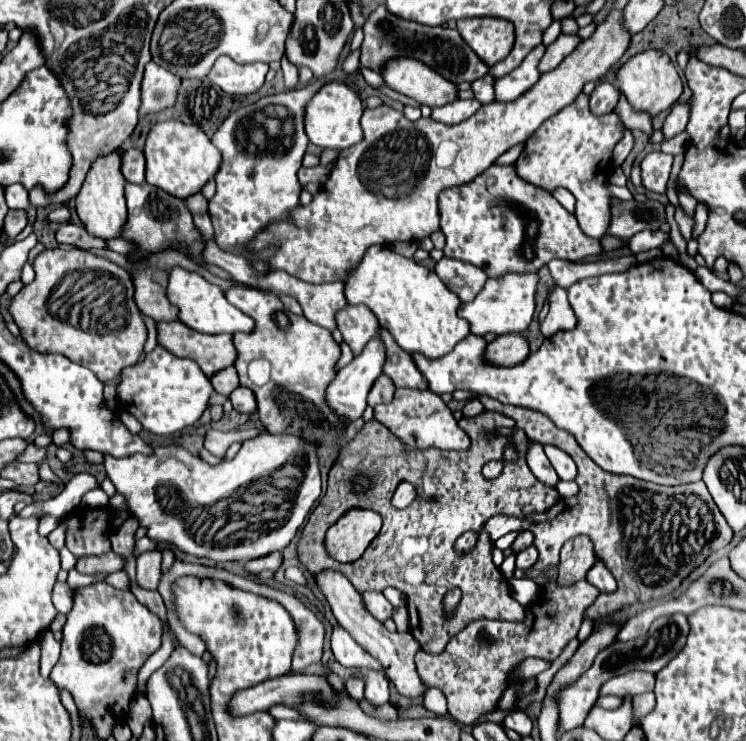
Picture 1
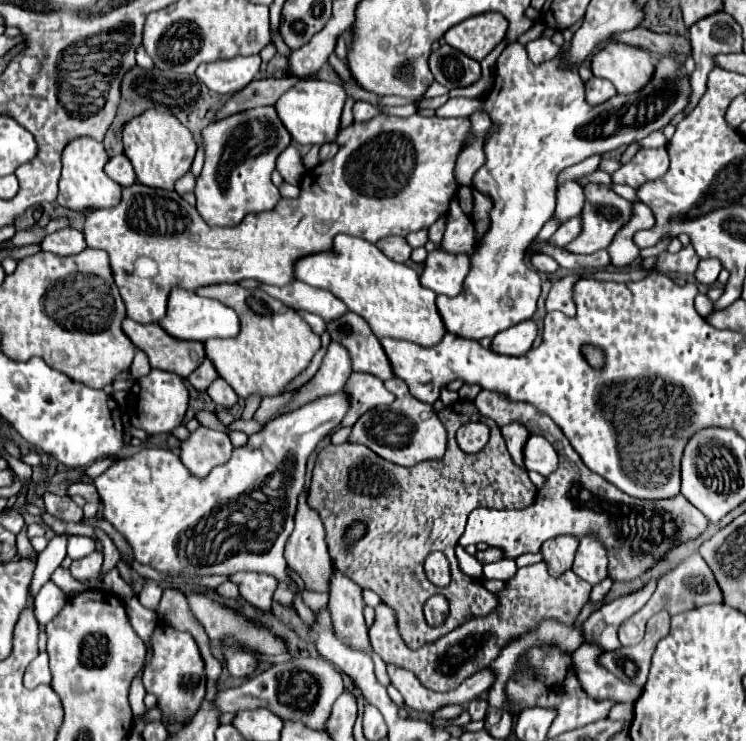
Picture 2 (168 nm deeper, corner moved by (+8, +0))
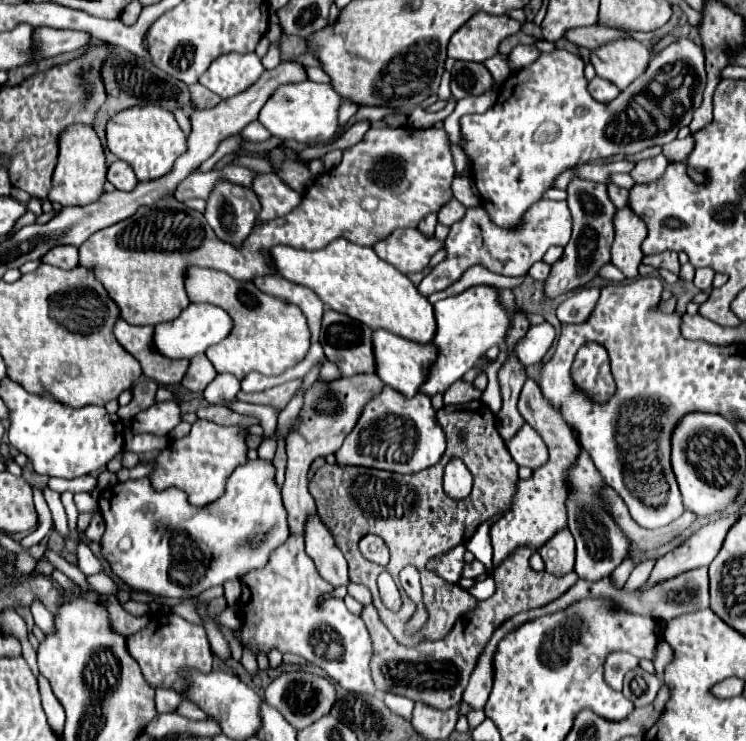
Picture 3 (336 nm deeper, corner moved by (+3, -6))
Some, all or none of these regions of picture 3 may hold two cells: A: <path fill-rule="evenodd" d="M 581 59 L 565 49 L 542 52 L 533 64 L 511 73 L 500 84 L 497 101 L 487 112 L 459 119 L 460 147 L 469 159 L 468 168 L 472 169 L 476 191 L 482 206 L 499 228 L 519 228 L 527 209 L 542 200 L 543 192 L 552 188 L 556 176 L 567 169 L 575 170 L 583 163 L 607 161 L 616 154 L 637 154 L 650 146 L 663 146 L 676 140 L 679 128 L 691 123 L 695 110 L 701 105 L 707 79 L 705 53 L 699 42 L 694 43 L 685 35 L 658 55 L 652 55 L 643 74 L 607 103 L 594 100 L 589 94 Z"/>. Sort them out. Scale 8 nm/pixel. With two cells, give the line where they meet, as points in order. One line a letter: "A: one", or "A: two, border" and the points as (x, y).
A: one

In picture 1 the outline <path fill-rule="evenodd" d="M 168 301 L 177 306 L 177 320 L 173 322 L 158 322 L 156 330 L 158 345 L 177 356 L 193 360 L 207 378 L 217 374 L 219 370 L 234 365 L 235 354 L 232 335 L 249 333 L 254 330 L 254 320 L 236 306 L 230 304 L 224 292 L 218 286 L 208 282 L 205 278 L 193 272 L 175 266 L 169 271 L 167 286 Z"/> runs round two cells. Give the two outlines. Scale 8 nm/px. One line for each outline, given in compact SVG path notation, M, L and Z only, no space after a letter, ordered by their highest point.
M175 266L169 271L169 283L167 286L168 301L177 306L179 313L177 319L185 326L189 326L196 332L204 334L230 334L249 333L254 330L254 320L236 306L230 304L224 296L224 292L218 286L208 282L205 278L193 272Z
M178 319L173 322L158 322L156 330L158 332L157 344L159 346L163 346L165 350L173 353L177 358L193 360L209 379L213 374L217 374L219 370L234 365L236 361L237 355L230 334L211 335L196 332L196 330L192 330L189 326L179 322Z

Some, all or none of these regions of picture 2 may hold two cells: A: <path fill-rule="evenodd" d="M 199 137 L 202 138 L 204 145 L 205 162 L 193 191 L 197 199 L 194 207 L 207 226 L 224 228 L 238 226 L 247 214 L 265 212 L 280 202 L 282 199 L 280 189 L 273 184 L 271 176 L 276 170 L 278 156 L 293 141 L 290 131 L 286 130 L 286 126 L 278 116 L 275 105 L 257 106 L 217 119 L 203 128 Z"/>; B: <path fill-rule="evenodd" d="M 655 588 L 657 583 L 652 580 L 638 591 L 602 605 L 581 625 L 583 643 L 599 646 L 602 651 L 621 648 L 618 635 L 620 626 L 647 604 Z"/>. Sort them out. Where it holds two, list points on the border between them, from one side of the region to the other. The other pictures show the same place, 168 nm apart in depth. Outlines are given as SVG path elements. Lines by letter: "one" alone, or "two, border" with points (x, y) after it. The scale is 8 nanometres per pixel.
A: one
B: one

